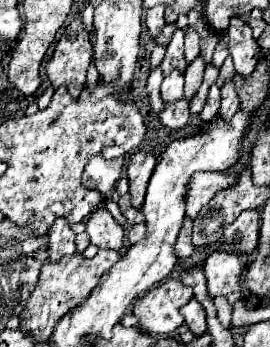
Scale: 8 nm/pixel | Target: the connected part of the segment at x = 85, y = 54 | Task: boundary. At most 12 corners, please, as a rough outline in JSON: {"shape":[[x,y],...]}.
{"shape":[[80,19],[62,33],[46,75],[72,97],[86,83],[92,45]]}

